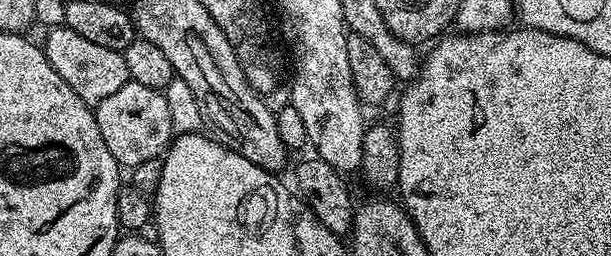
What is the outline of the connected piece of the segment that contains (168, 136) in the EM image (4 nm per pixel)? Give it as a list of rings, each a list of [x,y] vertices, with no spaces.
[[[128,81],[117,89],[117,93],[94,104],[93,110],[97,129],[101,129],[101,137],[120,168],[130,169],[167,154],[175,130],[173,120],[169,118],[169,101],[164,92]]]

